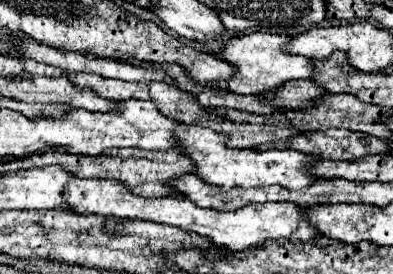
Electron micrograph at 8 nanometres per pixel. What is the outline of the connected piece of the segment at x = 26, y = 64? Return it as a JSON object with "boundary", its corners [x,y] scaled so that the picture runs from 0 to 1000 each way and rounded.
{"boundary":[[[84,215],[79,223],[59,223],[59,259],[79,266],[79,274],[145,274],[145,266],[155,266],[155,252],[140,252],[140,245],[94,230]]]}

